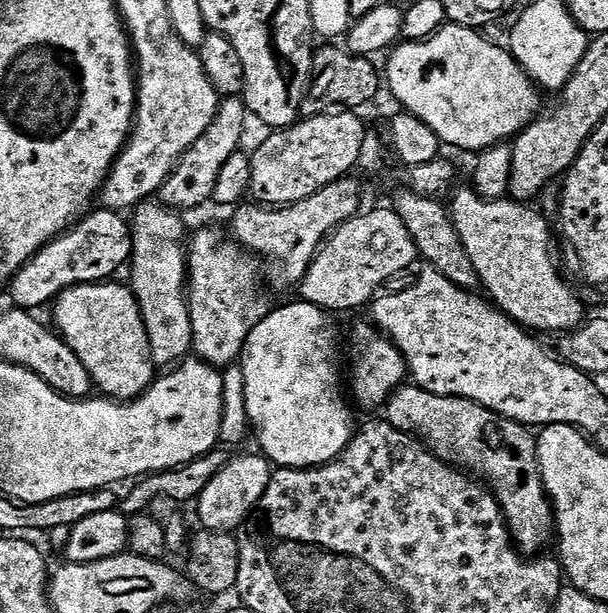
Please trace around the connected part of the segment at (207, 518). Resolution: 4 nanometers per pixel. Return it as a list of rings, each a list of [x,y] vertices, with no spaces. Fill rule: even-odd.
[[[264,455],[237,456],[228,461],[207,482],[203,494],[196,501],[195,507],[201,515],[204,527],[211,532],[232,533],[241,523],[248,521],[254,515],[257,504],[263,498],[275,471],[274,465]]]

